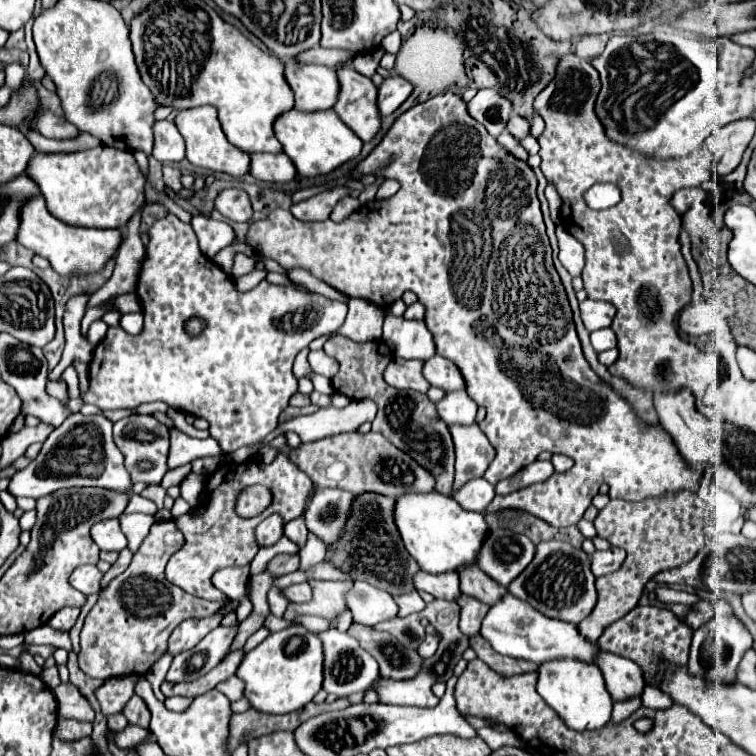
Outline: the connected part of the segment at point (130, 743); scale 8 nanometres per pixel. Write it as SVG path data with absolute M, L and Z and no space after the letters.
M127 724L125 730L121 730L121 732L113 732L113 730L107 732L107 738L113 740L117 744L117 748L121 748L121 750L137 746L139 742L145 740L145 736L147 736L147 730L143 730L139 726L131 726L131 724Z

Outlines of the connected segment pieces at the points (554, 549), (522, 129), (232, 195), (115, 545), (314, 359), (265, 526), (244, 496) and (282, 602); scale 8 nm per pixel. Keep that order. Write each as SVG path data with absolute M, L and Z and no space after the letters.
M549 540L537 546L531 564L507 588L513 596L529 602L541 614L549 618L559 618L563 622L579 624L591 614L591 608L595 608L597 592L593 582L595 576L591 572L591 560L583 550L573 548L569 542Z
M513 114L511 120L509 120L509 124L507 124L507 130L509 130L517 140L521 140L521 138L529 136L529 122L527 122L525 118Z
M239 188L223 190L215 200L215 208L223 216L227 216L229 220L235 220L235 222L249 222L253 216L253 208L251 208L247 192L239 190Z
M101 520L91 526L91 538L101 550L115 550L121 552L127 546L127 538L119 528L119 520Z
M317 350L317 352L309 352L309 364L311 368L317 372L317 374L323 374L327 378L333 378L339 364L333 360L333 358L327 358L327 354L323 350Z
M277 514L269 516L255 528L255 542L259 544L259 548L273 546L281 536L283 536L283 520Z
M255 484L255 486L243 488L243 492L239 492L235 512L237 512L237 516L243 516L249 520L249 518L259 516L269 504L271 504L271 490L263 488L261 484Z
M273 586L273 588L269 590L269 608L271 608L271 614L275 614L277 618L281 618L281 614L287 610L289 604L291 604L291 602L281 594L281 588Z

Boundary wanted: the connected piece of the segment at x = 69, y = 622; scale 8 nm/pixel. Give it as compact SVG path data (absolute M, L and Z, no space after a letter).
M61 608L57 614L53 614L53 618L47 622L53 630L59 630L59 632L69 632L75 622L77 622L77 616L79 616L79 608Z

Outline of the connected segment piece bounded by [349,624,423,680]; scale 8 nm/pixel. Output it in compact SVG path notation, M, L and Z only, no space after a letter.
M353 624L349 636L357 638L359 644L377 660L379 672L391 680L409 680L419 674L423 658L413 650L405 648L397 638L387 632L377 632L369 626Z

